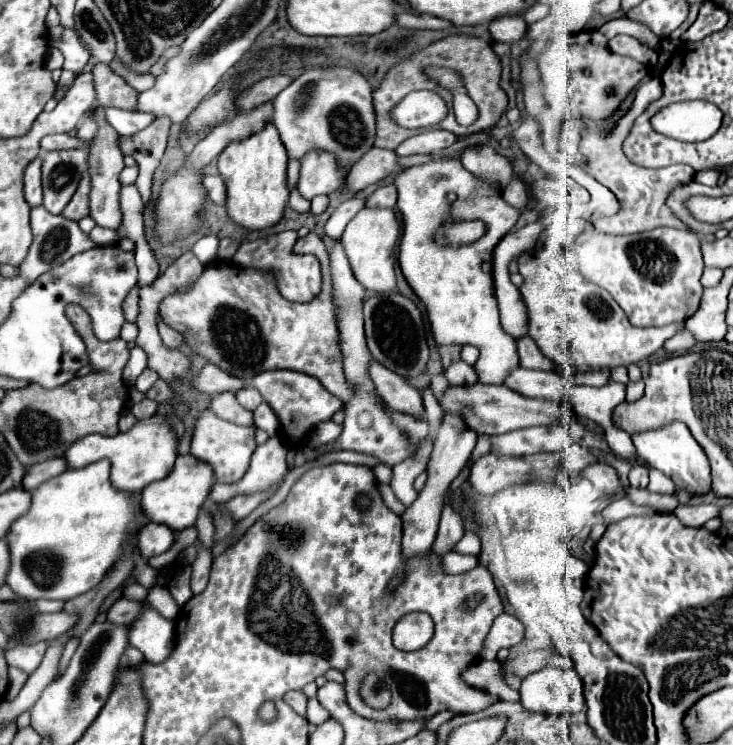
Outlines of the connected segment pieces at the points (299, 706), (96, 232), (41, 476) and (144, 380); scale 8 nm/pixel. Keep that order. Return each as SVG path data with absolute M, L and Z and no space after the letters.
M288 692L284 700L294 708L296 714L300 714L302 718L306 718L306 702L308 702L308 698L306 698L304 692Z
M96 226L88 236L92 236L92 240L96 242L96 244L106 244L106 242L118 242L118 236L116 236L116 232L114 230L110 230L110 228L100 228L100 226Z
M50 458L48 462L40 462L36 466L26 468L26 474L22 478L22 488L24 490L34 490L38 484L46 482L48 478L54 478L66 470L64 458Z
M146 368L140 376L138 376L138 380L134 382L134 388L136 390L140 390L140 392L148 392L152 386L154 386L154 382L158 380L158 374L154 372L154 370L150 370L150 368Z

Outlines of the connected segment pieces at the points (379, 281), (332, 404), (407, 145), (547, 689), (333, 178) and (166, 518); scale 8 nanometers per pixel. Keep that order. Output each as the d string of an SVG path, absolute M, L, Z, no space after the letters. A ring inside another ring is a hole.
M362 208L352 222L348 222L344 234L342 234L342 246L346 250L348 262L352 272L356 274L356 280L374 294L390 294L396 292L396 242L400 236L400 224L396 220L394 210L370 210Z
M268 370L268 372L256 374L254 378L258 378L258 392L262 394L262 398L280 416L281 438L285 438L283 439L285 443L292 443L292 446L294 446L294 442L306 440L313 429L312 427L316 426L318 422L330 420L342 408L340 398L330 394L320 384L320 380L316 380L314 376L308 376L304 372Z
M426 130L422 134L416 134L408 140L404 140L398 148L398 156L412 156L416 154L434 154L438 150L450 148L458 138L452 132L446 130Z
M542 668L532 672L522 680L520 696L526 710L548 716L576 714L584 708L582 682L574 670ZM552 700L566 700L566 704L552 704Z
M310 150L304 158L300 158L298 190L306 200L312 200L318 194L330 194L342 186L346 172L348 170L340 170L334 154Z
M178 456L172 472L162 478L152 482L148 488L142 490L140 494L140 504L142 504L142 514L148 522L160 522L166 524L170 530L180 532L196 522L200 506L206 502L208 492L214 484L214 474L212 468L194 456Z

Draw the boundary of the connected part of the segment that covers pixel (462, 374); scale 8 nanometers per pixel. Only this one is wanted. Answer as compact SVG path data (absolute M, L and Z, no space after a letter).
M458 360L458 362L450 364L446 368L446 378L452 386L462 386L462 384L470 384L470 382L478 380L474 368L470 364L466 364L464 360Z

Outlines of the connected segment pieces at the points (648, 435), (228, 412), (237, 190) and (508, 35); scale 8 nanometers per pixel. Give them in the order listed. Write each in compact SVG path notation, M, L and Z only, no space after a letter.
M672 422L668 426L648 430L644 434L632 436L632 442L640 454L652 468L664 472L668 478L674 480L678 488L684 488L692 494L706 494L710 490L710 466L704 450L698 446L698 442L692 438L690 430L682 422Z
M224 392L212 398L212 408L216 416L240 426L254 426L254 414L244 410L232 392Z
M268 124L262 132L252 134L242 142L232 142L218 156L218 170L226 184L226 214L228 218L246 230L264 230L282 220L288 204L288 178L286 178L288 154L280 142L274 124Z
M506 16L506 18L494 18L488 24L488 30L496 42L516 42L524 38L526 22L520 16Z

